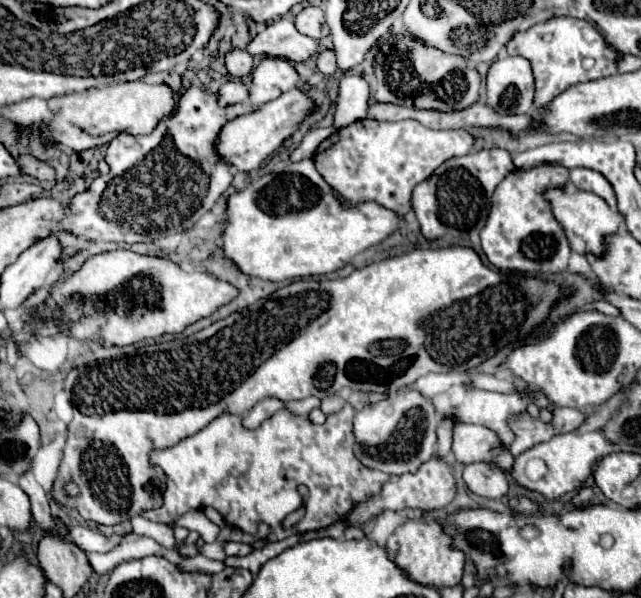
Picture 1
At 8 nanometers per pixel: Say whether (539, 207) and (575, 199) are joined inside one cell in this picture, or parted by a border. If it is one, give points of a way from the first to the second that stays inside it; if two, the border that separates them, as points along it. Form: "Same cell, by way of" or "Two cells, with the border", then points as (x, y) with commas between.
Two cells, with the border (570, 186), (567, 189), (548, 190), (545, 197), (552, 205), (552, 212), (556, 220), (560, 222), (565, 230), (571, 251)

